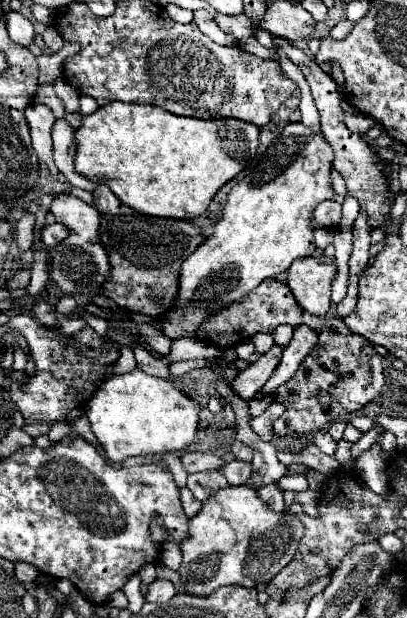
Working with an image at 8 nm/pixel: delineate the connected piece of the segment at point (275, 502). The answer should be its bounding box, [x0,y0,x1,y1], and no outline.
[257,482,285,512]

